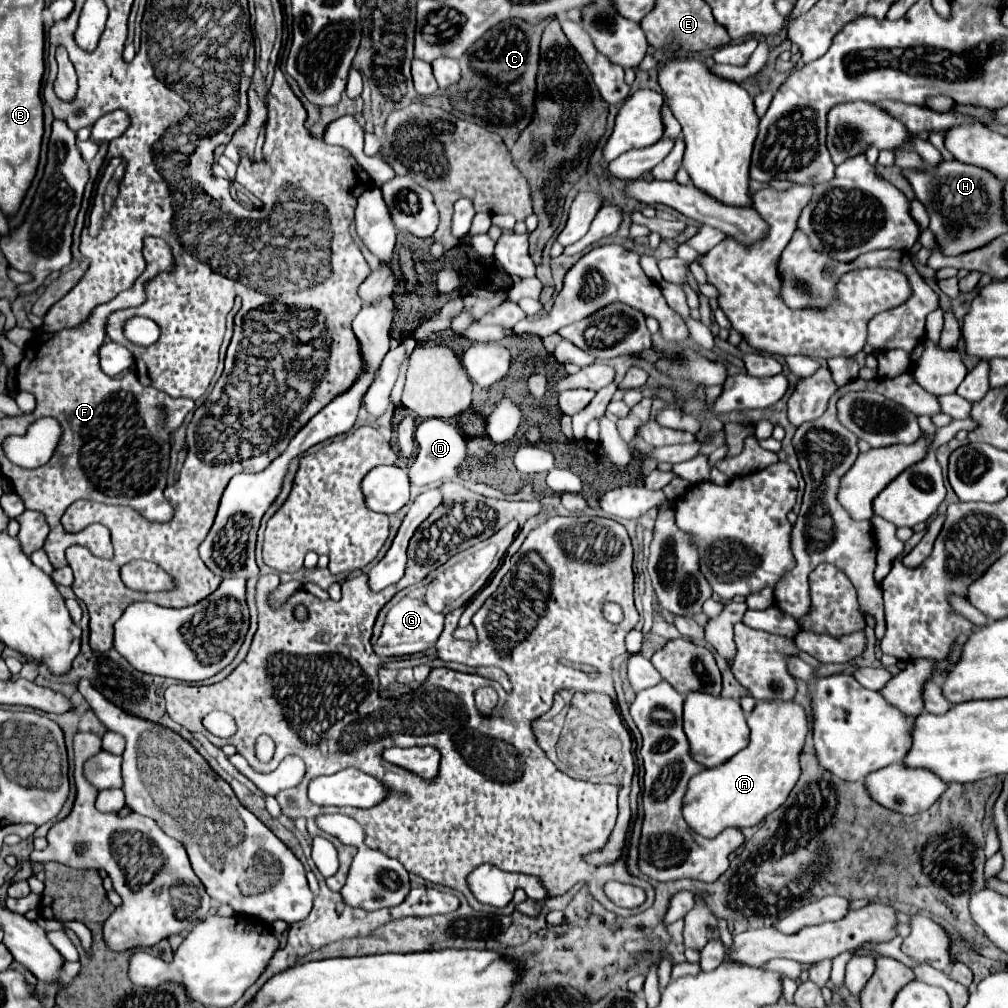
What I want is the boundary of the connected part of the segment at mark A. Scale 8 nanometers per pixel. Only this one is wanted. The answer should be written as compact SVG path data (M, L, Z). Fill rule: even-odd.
M758 701L748 715L750 745L720 767L700 771L688 783L684 795L684 821L702 837L716 837L728 827L746 829L758 825L766 815L778 809L790 795L800 777L798 755L808 733L808 719L794 701Z

